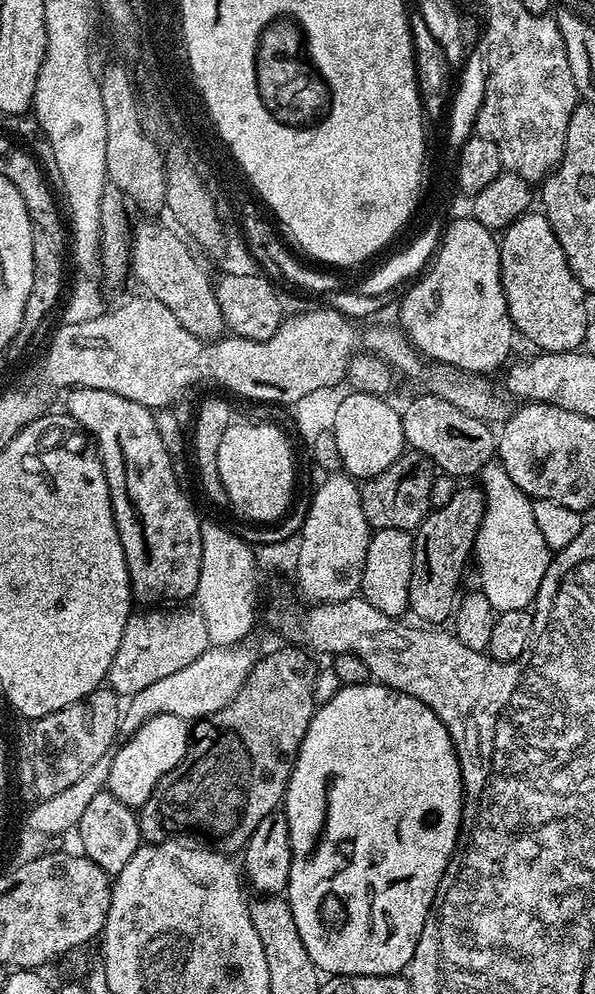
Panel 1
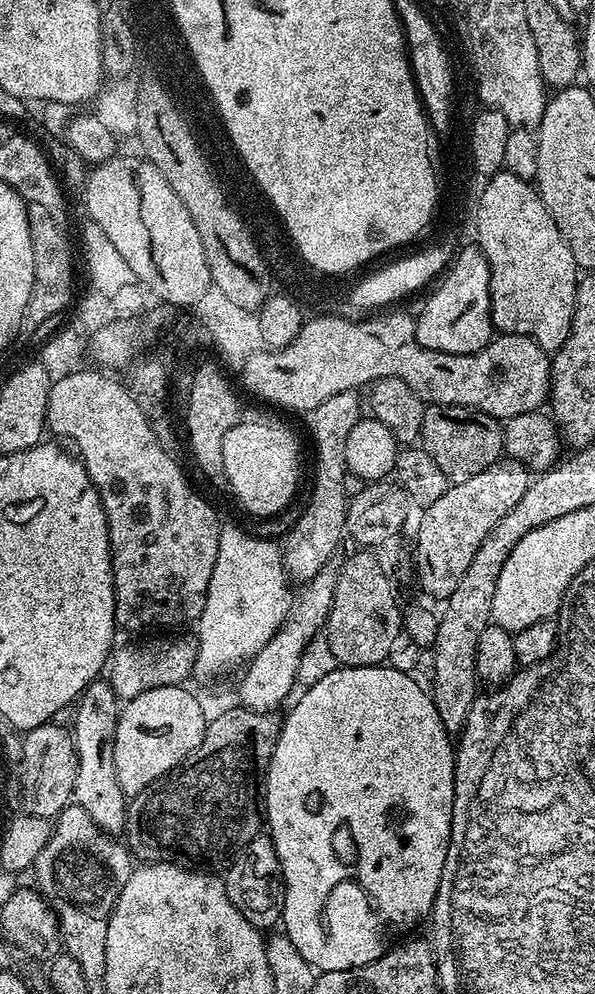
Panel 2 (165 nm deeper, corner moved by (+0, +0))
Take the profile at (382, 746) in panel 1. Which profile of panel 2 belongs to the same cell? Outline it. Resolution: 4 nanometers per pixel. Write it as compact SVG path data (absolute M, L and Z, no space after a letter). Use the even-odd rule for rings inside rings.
M338 666L322 682L316 682L303 689L300 701L283 717L278 742L274 754L268 763L268 770L262 780L262 808L266 813L266 828L272 838L272 844L282 866L284 875L284 915L282 928L298 946L298 954L306 958L312 967L320 972L333 972L347 968L360 968L369 960L377 960L381 952L389 947L388 936L400 932L403 928L412 928L420 919L427 917L436 901L436 891L442 878L442 866L446 866L446 854L452 829L452 811L454 810L454 770L456 754L454 740L444 728L442 718L434 706L431 695L416 680L411 680L404 672L389 666L374 668L345 668ZM348 884L357 884L365 892L364 900L372 904L372 917L364 924L364 916L356 912L360 900L348 896Z

